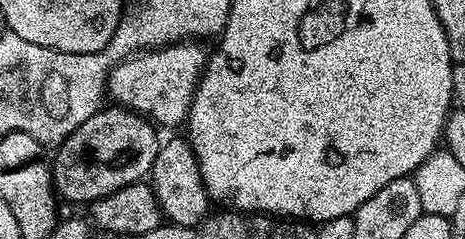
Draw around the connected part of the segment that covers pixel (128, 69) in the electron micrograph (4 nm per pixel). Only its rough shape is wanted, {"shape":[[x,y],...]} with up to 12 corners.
{"shape":[[195,40],[112,68],[107,96],[157,126],[185,124],[204,74]]}

